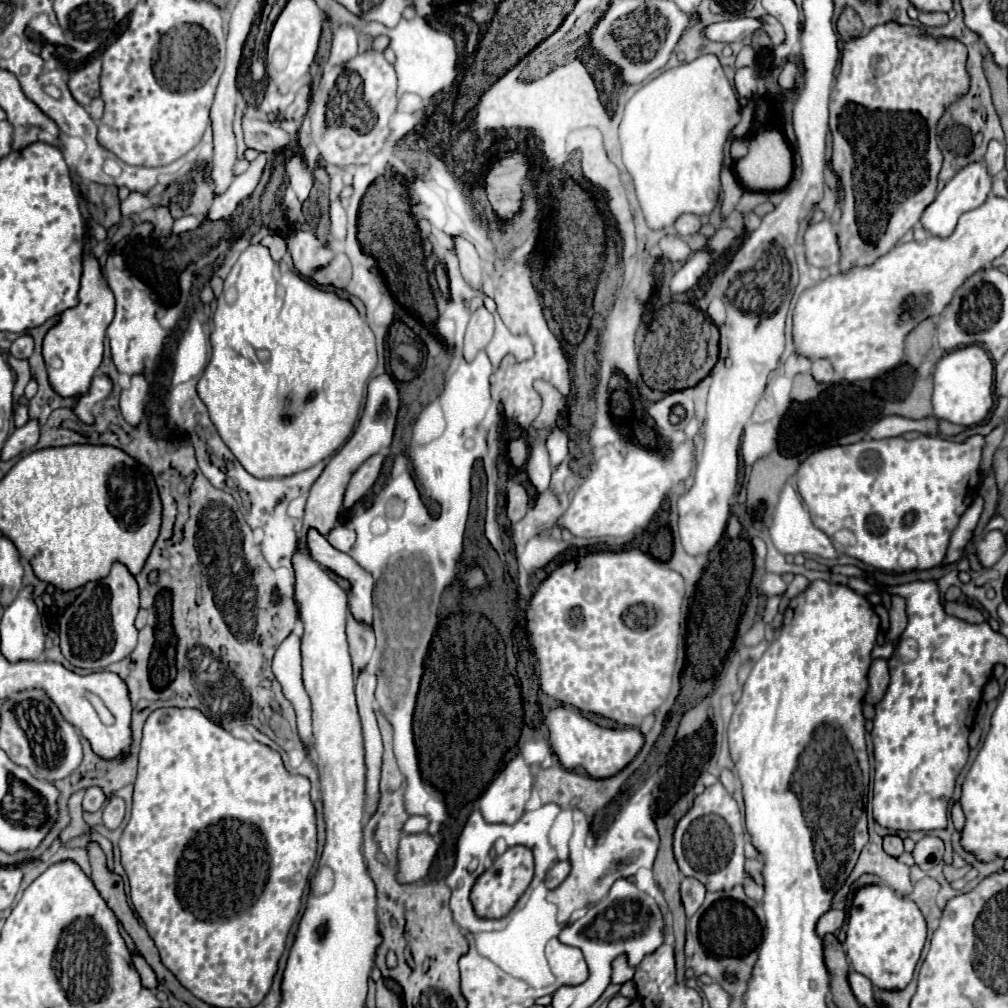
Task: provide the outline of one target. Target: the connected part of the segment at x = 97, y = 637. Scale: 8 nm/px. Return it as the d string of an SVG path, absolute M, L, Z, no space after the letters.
M114 562L112 570L106 578L88 582L84 590L78 594L78 598L68 606L68 610L60 618L60 648L64 658L74 664L76 668L84 668L88 672L104 670L108 664L124 660L136 646L138 630L134 628L134 618L138 614L138 584L136 578L130 574L130 570L122 562Z

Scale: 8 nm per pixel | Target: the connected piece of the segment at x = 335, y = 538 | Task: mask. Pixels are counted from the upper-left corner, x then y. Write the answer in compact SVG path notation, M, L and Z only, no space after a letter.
M338 524L336 528L332 528L332 530L328 532L326 540L328 540L334 548L338 548L338 550L342 550L342 552L348 552L348 550L354 546L356 532L354 532L354 530L348 530L348 528L342 526L342 524Z

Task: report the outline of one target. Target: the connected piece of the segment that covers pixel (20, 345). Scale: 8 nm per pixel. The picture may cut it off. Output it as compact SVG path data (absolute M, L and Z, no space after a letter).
M28 334L20 336L20 338L14 340L12 346L10 346L10 354L12 354L14 358L20 358L20 360L28 360L28 358L32 356L32 350L34 350L34 340L32 340Z

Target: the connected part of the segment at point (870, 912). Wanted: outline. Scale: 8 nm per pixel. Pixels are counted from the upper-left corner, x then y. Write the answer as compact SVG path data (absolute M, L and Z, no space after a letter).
M876 884L860 888L854 896L846 926L846 954L856 972L872 980L876 988L904 988L914 974L926 942L926 922L918 906L894 894L892 888Z

